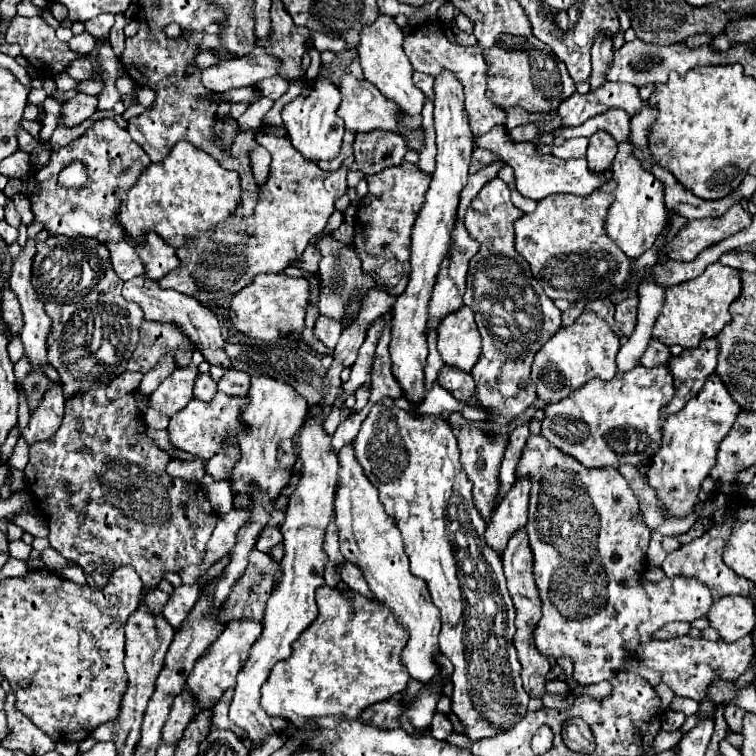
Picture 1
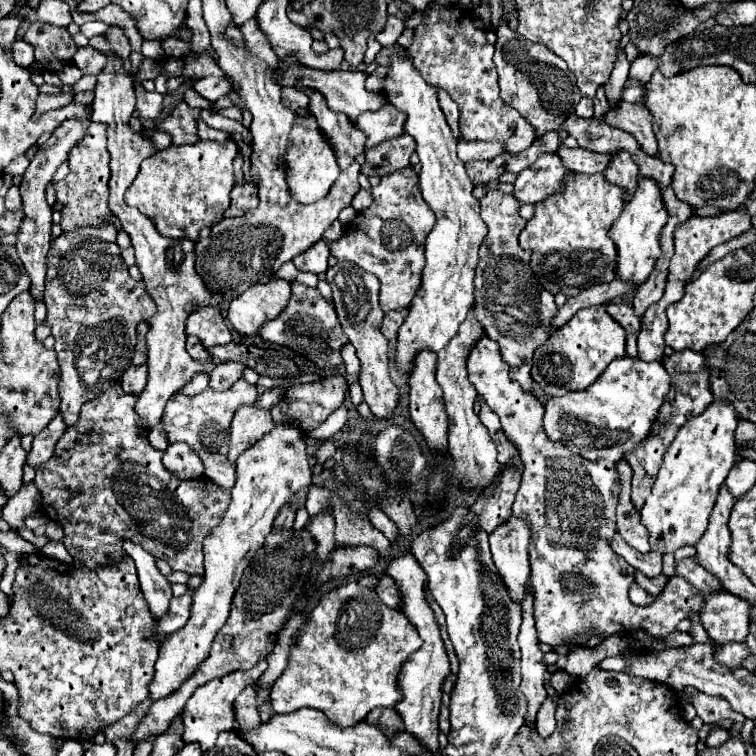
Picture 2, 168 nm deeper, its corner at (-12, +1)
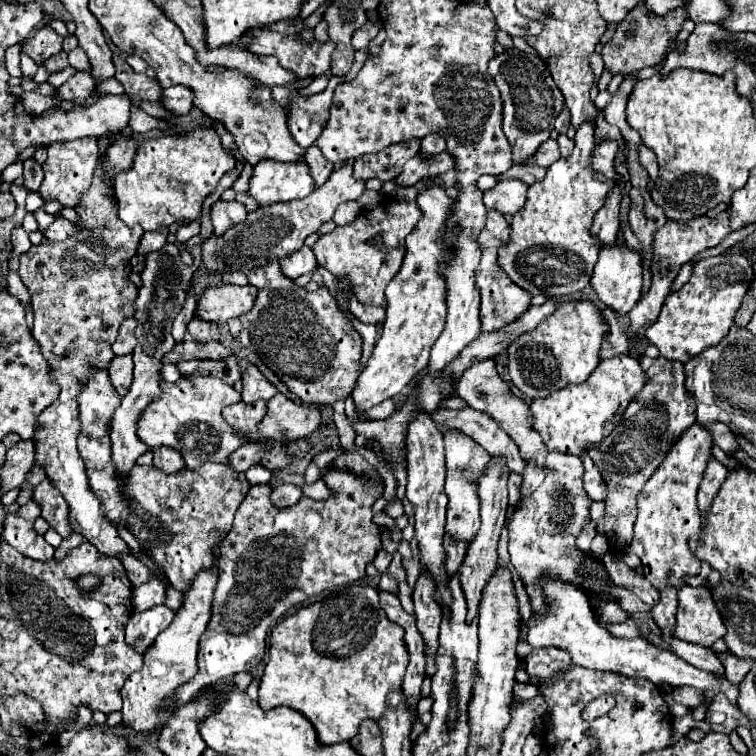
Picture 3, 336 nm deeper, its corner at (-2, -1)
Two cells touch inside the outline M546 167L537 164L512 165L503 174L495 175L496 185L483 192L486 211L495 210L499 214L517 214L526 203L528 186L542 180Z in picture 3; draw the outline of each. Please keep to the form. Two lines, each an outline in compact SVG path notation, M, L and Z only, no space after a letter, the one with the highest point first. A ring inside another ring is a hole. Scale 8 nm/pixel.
M529 163L525 165L512 165L505 173L495 175L495 178L497 181L502 181L502 179L517 179L530 186L530 184L534 184L534 182L538 182L538 180L544 178L546 169L546 167Z
M502 179L494 188L483 192L486 211L495 210L499 214L517 214L526 203L528 186L517 179Z

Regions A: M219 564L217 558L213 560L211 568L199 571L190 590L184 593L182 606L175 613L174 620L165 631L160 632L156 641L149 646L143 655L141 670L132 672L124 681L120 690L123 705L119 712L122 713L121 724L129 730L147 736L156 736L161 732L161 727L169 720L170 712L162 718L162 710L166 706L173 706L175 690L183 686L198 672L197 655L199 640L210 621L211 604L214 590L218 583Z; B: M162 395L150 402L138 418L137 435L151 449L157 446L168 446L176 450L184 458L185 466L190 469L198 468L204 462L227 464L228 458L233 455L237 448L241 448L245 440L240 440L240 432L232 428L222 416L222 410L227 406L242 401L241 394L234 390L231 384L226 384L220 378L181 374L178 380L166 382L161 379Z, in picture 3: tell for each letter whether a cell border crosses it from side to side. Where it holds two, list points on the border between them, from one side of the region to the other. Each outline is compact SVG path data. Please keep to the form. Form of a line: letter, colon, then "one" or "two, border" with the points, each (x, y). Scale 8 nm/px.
A: one
B: one

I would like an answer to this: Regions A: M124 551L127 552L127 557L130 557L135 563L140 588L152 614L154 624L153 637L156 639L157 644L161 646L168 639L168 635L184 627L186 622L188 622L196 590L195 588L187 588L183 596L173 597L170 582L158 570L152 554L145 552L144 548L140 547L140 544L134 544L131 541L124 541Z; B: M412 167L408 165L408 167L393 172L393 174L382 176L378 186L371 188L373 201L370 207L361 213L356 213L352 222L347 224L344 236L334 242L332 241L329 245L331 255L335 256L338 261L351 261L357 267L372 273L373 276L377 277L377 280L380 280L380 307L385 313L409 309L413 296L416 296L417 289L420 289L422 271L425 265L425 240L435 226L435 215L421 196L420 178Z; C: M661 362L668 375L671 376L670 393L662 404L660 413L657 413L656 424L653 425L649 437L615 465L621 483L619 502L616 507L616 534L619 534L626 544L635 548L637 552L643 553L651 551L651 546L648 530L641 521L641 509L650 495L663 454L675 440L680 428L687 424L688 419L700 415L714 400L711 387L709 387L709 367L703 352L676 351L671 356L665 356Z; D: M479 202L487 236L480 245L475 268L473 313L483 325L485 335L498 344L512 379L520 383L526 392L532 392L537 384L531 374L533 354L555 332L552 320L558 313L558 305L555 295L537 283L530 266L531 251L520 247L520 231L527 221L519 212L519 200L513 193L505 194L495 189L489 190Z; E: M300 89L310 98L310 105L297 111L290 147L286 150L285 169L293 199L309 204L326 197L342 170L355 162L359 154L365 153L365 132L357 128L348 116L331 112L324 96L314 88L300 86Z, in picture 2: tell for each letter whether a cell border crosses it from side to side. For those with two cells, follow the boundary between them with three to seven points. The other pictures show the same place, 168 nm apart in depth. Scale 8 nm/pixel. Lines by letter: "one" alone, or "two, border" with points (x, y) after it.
A: two, border (173, 597), (169, 601), (167, 611), (156, 625), (162, 633), (167, 635)
B: one
C: two, border (623, 460), (625, 459), (631, 465), (631, 502), (640, 511)
D: one
E: two, border (309, 108), (320, 130), (335, 151), (336, 163), (341, 170)

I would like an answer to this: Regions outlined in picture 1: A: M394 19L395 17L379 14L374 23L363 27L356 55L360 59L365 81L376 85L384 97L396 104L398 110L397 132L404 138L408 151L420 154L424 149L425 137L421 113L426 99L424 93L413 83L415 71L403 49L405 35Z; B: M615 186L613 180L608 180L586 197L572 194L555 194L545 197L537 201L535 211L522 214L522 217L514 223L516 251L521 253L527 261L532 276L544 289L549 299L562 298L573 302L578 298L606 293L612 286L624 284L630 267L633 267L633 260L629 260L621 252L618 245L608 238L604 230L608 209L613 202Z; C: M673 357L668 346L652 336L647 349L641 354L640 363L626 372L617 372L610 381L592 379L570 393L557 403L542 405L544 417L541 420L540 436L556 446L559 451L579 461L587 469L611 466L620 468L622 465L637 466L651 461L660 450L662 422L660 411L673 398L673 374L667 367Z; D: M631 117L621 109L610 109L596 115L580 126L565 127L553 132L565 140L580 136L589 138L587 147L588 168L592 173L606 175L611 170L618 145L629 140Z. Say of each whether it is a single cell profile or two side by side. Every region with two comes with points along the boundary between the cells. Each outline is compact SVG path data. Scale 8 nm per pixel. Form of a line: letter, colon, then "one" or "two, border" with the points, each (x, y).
A: one
B: one
C: two, border (638, 364), (647, 367), (656, 364), (666, 365)
D: two, border (588, 137), (598, 130), (604, 130), (619, 143)

